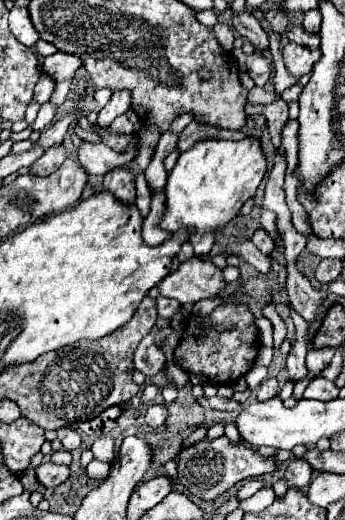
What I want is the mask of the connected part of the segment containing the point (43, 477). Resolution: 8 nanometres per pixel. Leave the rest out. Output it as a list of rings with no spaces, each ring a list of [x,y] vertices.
[[[46,462],[46,464],[40,464],[34,470],[34,474],[36,474],[36,480],[44,488],[56,488],[56,486],[60,486],[70,476],[70,468],[68,466],[62,466],[62,464]]]

